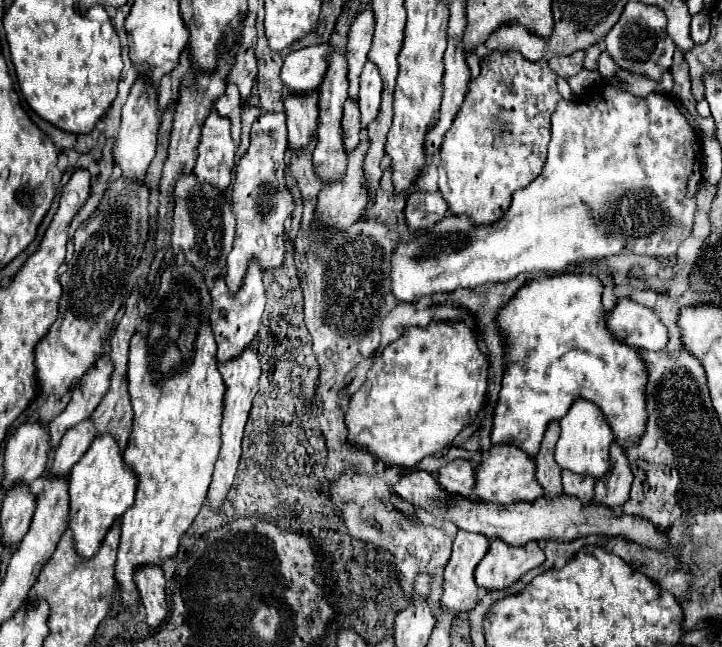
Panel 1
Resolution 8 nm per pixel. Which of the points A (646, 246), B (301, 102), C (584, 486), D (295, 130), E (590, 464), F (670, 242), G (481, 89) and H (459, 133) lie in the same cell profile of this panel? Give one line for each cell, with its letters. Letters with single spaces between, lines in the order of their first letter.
A F
B D
C
E
G H

